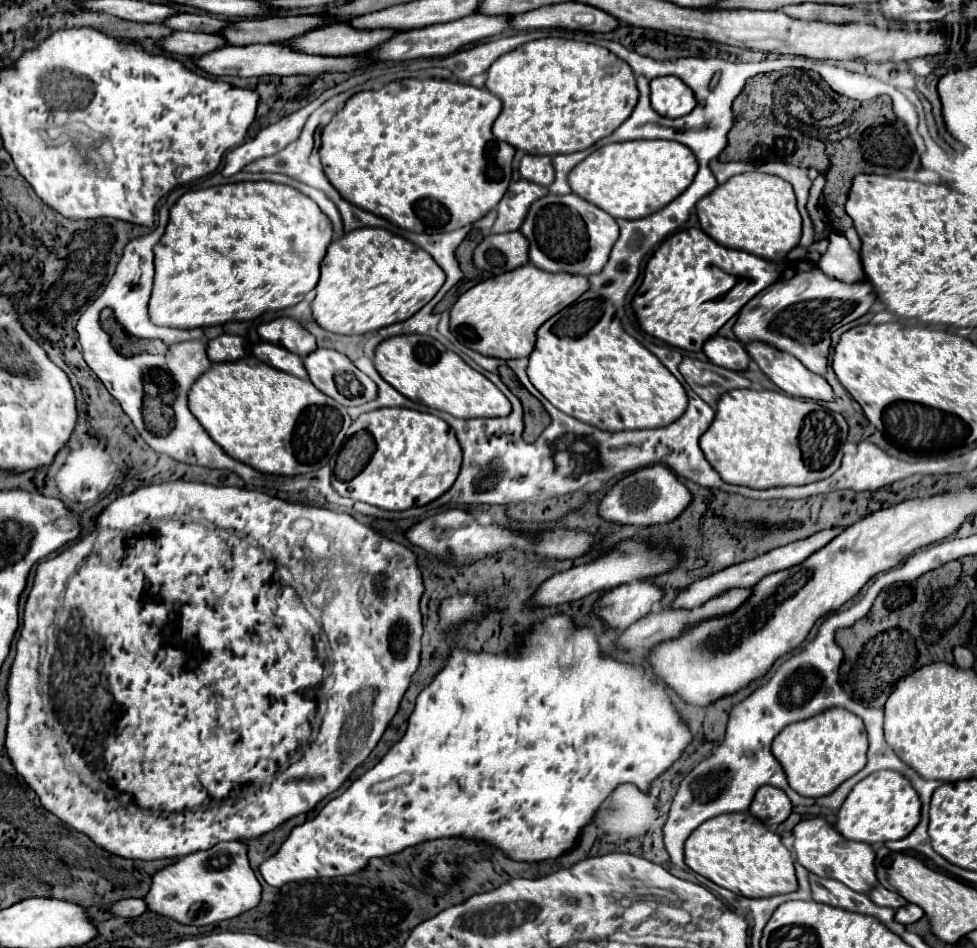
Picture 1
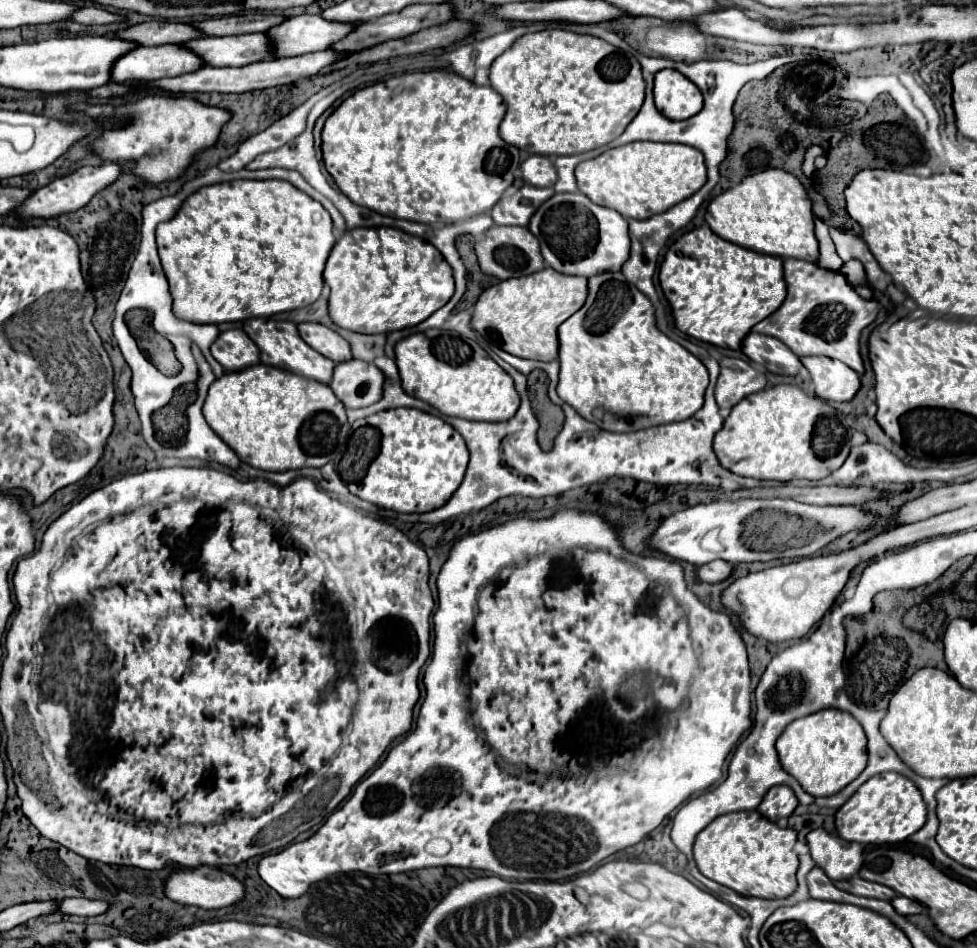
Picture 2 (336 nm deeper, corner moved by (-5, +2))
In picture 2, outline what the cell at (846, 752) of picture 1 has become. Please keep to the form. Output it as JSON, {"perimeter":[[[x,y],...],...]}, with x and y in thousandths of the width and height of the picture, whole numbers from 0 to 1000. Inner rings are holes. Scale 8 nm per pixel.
{"perimeter":[[[841,748],[837,752],[811,761],[794,782],[794,792],[802,813],[817,822],[831,841],[847,841],[872,826],[886,809],[886,775],[876,758],[860,748]]]}

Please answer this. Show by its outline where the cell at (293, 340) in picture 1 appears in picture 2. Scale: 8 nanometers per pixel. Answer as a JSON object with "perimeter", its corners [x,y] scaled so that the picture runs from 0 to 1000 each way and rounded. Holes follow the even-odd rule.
{"perimeter":[[[307,341],[305,343],[305,351],[307,355],[328,374],[348,383],[348,381],[356,381],[360,377],[356,362],[340,347],[328,343],[328,341]]]}

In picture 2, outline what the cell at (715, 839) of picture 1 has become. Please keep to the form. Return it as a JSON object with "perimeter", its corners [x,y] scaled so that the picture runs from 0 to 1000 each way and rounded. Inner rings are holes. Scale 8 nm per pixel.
{"perimeter":[[[776,855],[743,858],[721,872],[710,887],[710,908],[719,923],[757,944],[800,948],[815,940],[815,877],[796,872]]]}

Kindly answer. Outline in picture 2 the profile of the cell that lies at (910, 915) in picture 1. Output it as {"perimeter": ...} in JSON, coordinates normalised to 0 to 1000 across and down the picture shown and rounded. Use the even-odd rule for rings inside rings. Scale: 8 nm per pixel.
{"perimeter":[[[917,946],[915,950],[913,950],[913,955],[915,955],[915,959],[921,963],[921,965],[938,965],[938,963],[944,963],[946,961],[946,957],[940,953],[940,950],[933,950],[933,948],[929,948],[929,946]]]}

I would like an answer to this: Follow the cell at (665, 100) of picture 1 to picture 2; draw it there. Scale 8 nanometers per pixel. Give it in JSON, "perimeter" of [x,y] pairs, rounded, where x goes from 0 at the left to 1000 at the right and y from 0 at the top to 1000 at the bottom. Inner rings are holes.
{"perimeter":[[[678,73],[669,81],[669,107],[684,126],[706,126],[719,115],[716,94],[690,73]]]}

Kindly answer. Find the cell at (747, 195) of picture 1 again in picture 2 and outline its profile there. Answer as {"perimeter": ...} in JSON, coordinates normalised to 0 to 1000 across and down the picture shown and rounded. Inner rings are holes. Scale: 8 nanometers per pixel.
{"perimeter":[[[784,178],[766,185],[755,195],[731,208],[723,223],[723,235],[735,250],[774,267],[794,269],[800,273],[837,273],[831,214],[821,193],[802,178]]]}

